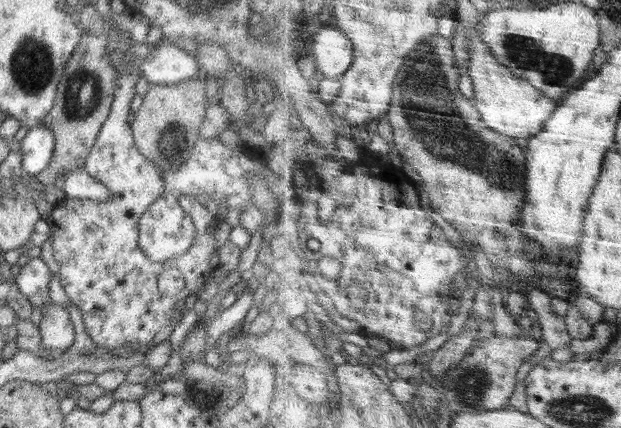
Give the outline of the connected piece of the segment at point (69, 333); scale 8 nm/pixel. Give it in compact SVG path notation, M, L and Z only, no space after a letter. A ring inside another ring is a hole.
M53 303L43 310L38 327L42 346L53 351L53 356L61 354L61 351L73 345L76 331L68 309L63 304Z

